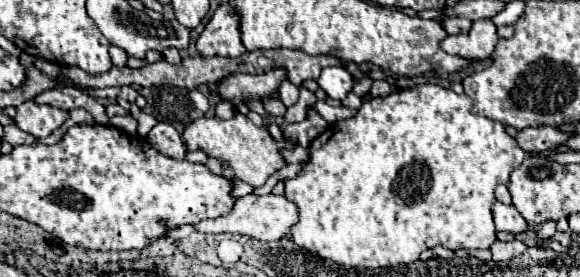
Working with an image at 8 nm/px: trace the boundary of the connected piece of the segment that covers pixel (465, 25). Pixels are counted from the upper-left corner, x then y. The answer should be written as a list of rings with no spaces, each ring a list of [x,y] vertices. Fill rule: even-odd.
[[[451,17],[443,23],[445,31],[449,35],[459,35],[459,33],[467,33],[471,29],[471,21],[469,19],[461,19],[461,17]]]

